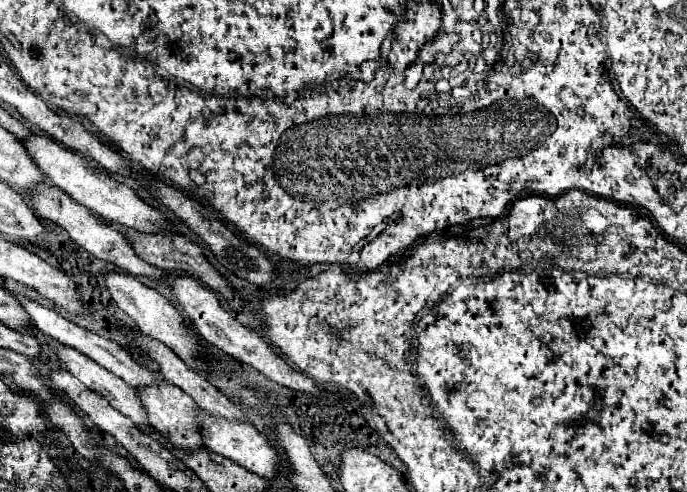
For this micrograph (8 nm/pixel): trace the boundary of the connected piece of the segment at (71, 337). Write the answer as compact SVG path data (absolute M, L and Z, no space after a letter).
M13 294L13 296L17 298L17 302L21 304L21 308L29 314L29 318L35 322L35 326L37 326L41 332L45 332L45 334L49 334L51 338L59 340L61 344L71 346L71 348L79 350L81 354L89 356L91 360L95 360L97 364L101 364L103 368L107 368L107 370L113 372L115 376L123 378L127 384L131 384L131 386L143 386L143 384L149 384L149 382L155 380L155 372L153 372L153 370L147 370L147 368L143 368L143 366L139 366L139 364L129 356L129 352L127 352L125 348L121 348L117 342L111 342L111 340L107 340L107 338L103 338L103 336L99 336L99 334L93 334L93 332L89 332L89 330L77 326L75 322L63 318L63 316L57 314L55 310L49 310L49 308L37 304L35 300L29 300L29 298L21 296L21 294Z

